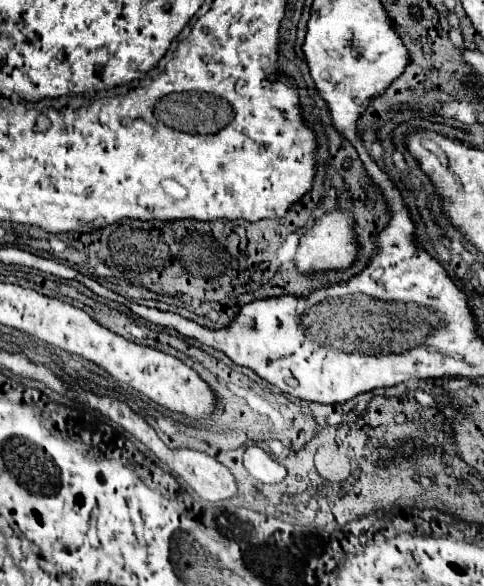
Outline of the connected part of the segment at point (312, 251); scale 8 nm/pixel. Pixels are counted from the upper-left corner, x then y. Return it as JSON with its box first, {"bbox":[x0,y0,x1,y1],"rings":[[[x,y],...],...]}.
{"bbox":[295,212,357,272],"rings":[[[329,212],[329,216],[321,216],[321,220],[301,236],[299,250],[295,254],[299,270],[311,272],[311,270],[329,270],[329,268],[349,268],[357,256],[357,246],[351,226],[353,218],[345,216],[345,212]]]}

